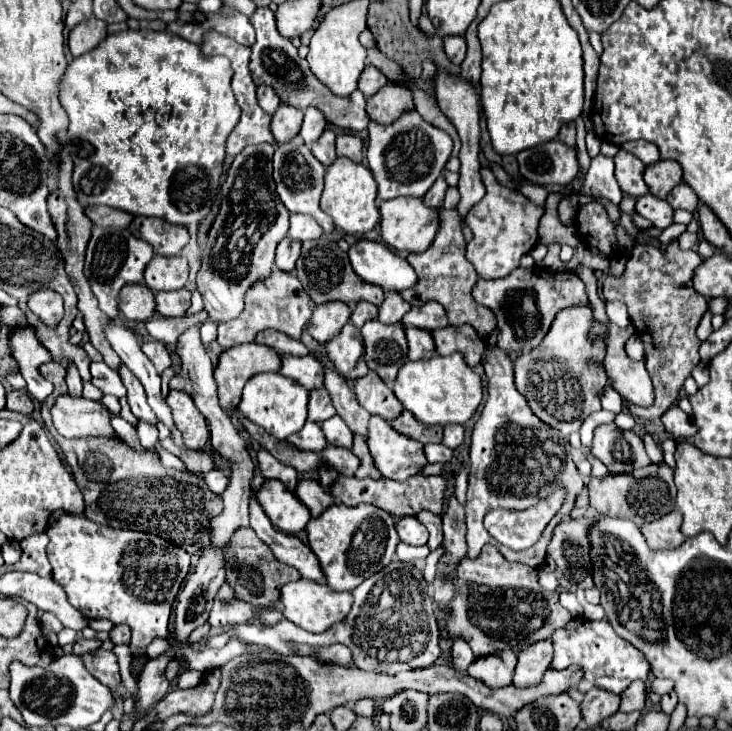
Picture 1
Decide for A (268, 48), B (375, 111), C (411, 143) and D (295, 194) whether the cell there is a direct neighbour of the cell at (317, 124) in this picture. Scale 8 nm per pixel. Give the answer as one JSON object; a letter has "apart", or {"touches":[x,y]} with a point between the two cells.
{"A":{"touches":[318,111]},"B":"apart","C":"apart","D":{"touches":[303,141]}}

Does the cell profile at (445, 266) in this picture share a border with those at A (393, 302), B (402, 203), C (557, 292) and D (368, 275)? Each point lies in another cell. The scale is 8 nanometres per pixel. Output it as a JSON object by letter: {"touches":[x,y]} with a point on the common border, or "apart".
{"A":{"touches":[405,299]},"B":{"touches":[431,241]},"C":{"touches":[482,305]},"D":{"touches":[414,271]}}

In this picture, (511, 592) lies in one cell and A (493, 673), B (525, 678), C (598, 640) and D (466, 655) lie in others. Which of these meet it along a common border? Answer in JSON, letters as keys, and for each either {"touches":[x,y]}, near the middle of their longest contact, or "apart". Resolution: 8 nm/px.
{"A":{"touches":[496,652]},"B":{"touches":[533,644]},"C":{"touches":[561,628]},"D":{"touches":[467,642]}}

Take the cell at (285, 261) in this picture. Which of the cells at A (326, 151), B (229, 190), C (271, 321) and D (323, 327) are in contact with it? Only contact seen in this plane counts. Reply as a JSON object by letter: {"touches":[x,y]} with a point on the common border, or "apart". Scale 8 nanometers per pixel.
{"A":"apart","B":{"touches":[275,251]},"C":{"touches":[283,271]},"D":"apart"}

